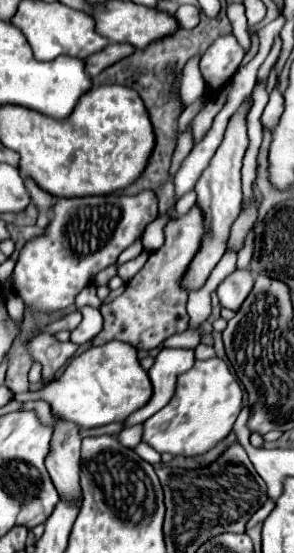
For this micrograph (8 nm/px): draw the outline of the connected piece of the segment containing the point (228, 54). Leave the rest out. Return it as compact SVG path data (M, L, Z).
M220 35L202 55L200 71L208 85L208 97L216 97L234 77L240 61L244 57L242 47L234 35Z

